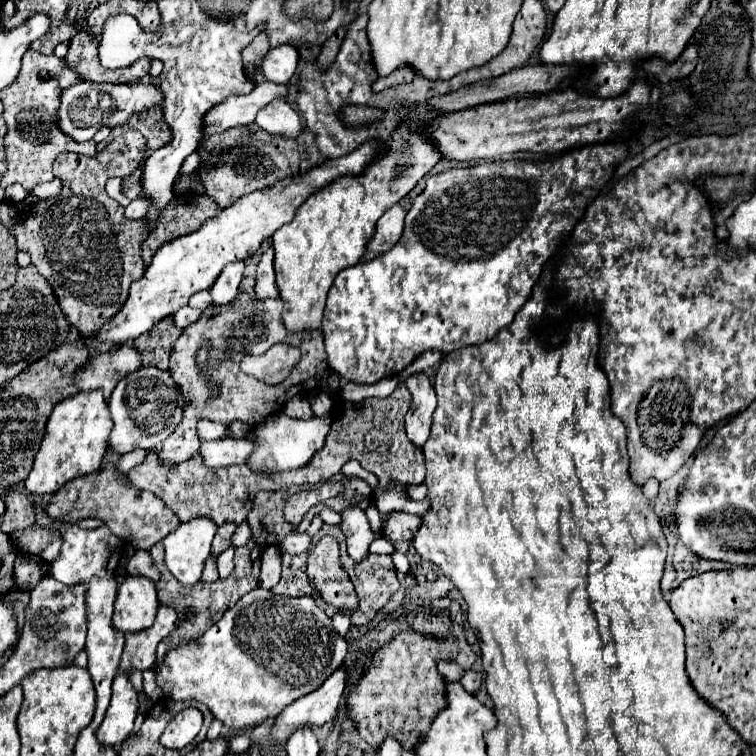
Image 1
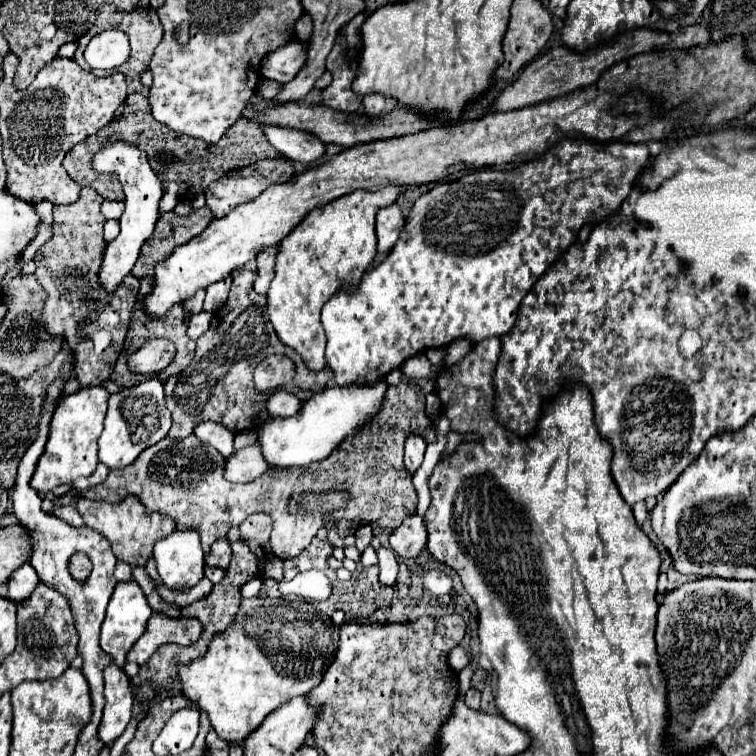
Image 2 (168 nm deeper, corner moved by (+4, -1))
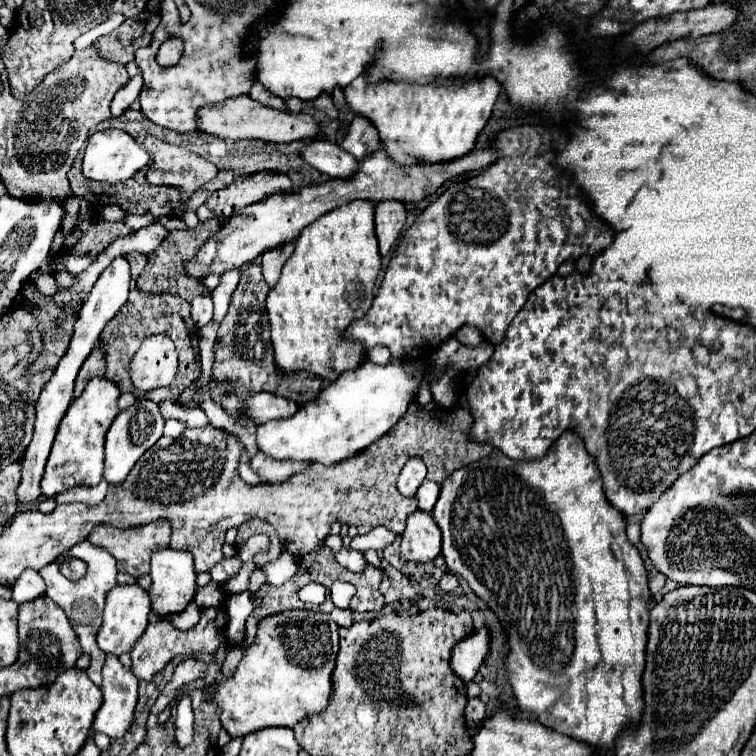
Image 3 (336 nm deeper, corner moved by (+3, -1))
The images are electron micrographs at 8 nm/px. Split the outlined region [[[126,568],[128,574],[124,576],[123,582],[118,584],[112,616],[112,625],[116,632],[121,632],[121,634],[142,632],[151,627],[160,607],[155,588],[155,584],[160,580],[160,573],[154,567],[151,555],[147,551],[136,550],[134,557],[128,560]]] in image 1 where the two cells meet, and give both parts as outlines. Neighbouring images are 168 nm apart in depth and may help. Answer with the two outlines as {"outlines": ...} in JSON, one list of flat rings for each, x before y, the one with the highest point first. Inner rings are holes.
{"outlines":[[[136,550,134,557,130,557,126,566,127,572,131,576,142,575,148,580,153,581,154,584,160,580,160,573,154,563,151,555,147,551]],[[127,574,118,584,112,625,121,634,142,632,155,622,160,607,156,585,142,575]]]}

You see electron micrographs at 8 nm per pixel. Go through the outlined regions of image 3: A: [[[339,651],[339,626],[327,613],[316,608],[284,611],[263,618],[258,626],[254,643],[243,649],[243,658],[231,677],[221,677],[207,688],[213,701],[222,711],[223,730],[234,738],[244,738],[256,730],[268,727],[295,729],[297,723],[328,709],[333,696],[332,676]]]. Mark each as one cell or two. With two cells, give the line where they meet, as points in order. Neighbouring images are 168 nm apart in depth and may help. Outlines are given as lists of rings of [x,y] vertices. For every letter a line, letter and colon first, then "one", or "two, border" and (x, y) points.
A: one

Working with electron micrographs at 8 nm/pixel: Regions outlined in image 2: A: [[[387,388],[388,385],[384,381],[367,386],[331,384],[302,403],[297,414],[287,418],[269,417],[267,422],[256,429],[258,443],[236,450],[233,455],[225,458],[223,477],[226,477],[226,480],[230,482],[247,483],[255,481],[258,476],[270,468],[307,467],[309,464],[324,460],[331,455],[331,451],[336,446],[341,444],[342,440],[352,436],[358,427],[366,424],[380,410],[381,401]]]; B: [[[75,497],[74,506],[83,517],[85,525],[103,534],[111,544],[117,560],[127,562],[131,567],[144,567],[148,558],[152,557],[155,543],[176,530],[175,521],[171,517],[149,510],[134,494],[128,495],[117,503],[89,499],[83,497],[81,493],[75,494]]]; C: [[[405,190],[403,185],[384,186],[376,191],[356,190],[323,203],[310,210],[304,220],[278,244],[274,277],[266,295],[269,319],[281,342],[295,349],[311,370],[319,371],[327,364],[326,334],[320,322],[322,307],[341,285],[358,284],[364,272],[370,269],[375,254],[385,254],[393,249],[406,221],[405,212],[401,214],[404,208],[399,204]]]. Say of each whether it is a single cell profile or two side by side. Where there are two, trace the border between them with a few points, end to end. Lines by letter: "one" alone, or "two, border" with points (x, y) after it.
A: two, border (258, 443), (257, 445), (260, 448), (263, 459), (271, 467)
B: one
C: two, border (398, 202), (396, 201), (382, 207), (375, 215), (377, 252)

